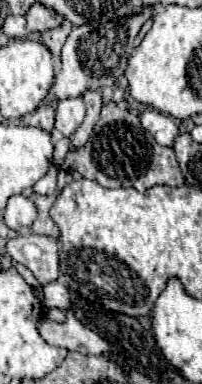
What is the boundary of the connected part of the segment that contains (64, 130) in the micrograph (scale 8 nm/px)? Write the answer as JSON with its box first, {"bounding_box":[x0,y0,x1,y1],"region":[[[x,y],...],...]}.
{"bounding_box":[55,98,85,136],"region":[[[81,98],[61,100],[61,102],[57,102],[55,110],[57,110],[55,128],[63,136],[71,136],[77,130],[77,126],[81,126],[81,122],[85,118],[85,104]]]}

